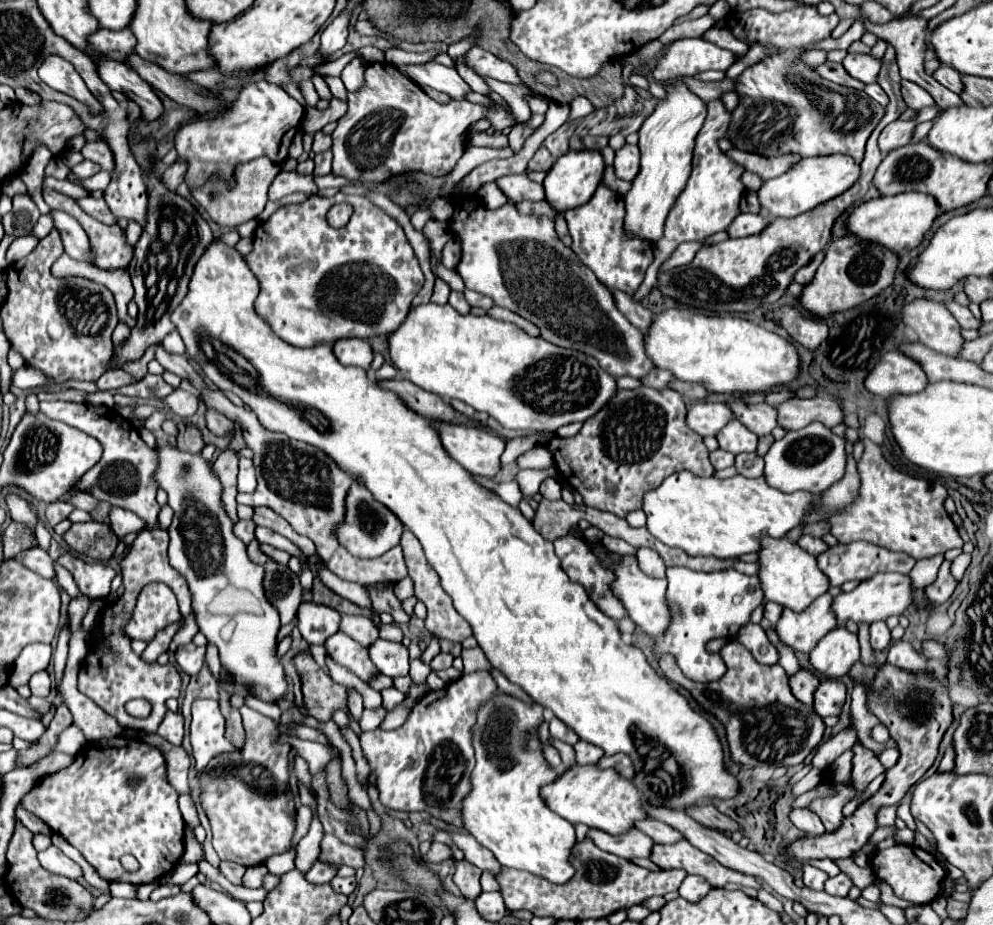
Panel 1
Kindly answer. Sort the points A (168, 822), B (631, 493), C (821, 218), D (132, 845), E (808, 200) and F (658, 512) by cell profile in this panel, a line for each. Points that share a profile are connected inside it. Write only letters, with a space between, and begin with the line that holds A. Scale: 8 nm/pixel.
A D
B
C
E
F

